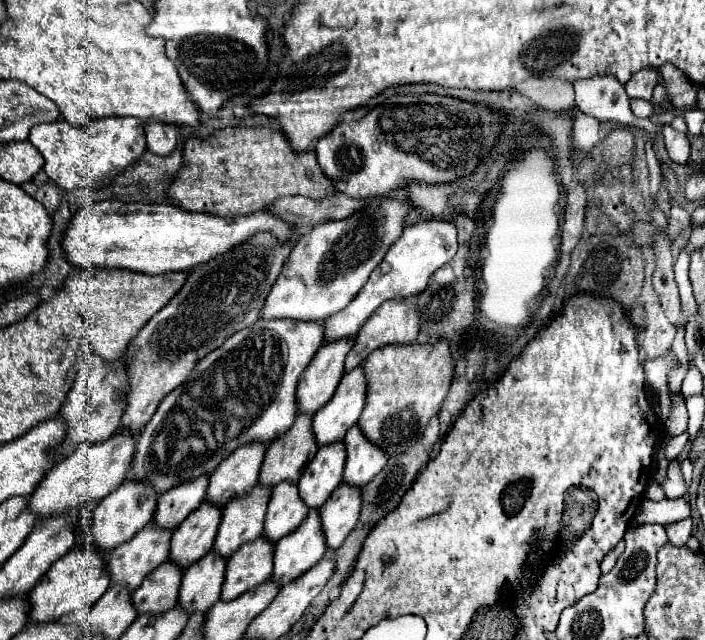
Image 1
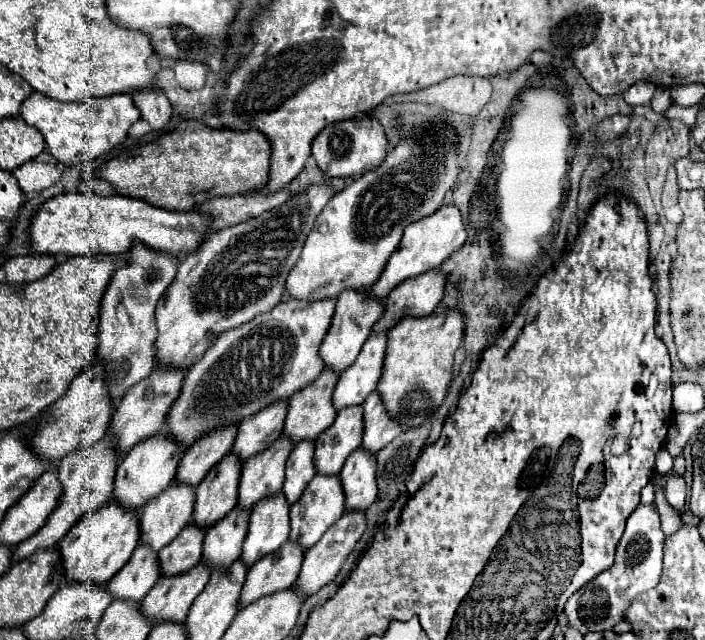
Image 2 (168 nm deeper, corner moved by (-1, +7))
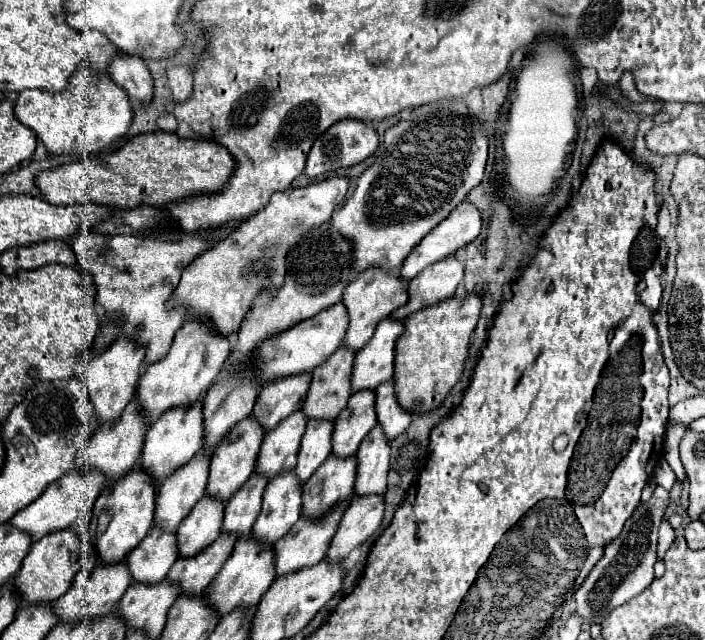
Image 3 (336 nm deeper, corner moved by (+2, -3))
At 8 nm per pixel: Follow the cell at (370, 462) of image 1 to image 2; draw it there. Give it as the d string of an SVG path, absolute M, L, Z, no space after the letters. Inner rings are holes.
M372 392L364 400L364 440L362 446L376 454L382 450L386 444L390 444L400 432L400 424L392 420L388 410L384 410L384 404L380 402L380 394Z

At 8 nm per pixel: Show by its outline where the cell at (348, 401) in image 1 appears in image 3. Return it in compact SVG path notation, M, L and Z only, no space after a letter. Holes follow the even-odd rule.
M385 318L377 324L369 344L355 354L353 374L351 374L351 392L375 390L393 378L393 352L399 334L403 332L403 322Z

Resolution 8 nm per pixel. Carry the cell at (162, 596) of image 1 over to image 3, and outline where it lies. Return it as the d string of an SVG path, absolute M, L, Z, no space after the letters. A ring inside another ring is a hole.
M203 496L195 504L193 512L183 520L183 524L179 524L175 532L179 558L197 556L201 550L205 550L219 538L217 528L221 528L223 510L225 504L217 504L217 500L209 500L209 496Z

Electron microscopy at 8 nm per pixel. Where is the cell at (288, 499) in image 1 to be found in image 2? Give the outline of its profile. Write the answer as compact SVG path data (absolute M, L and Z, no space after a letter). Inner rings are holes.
M300 442L300 446L294 446L286 462L286 482L282 490L290 504L294 504L300 498L300 494L316 474L312 466L312 446L314 442Z

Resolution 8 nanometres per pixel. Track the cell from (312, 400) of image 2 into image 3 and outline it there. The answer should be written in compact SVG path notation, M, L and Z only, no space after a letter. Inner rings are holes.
M337 348L333 356L313 372L307 398L303 402L303 414L307 420L335 420L345 408L349 392L349 376L353 368L353 352Z

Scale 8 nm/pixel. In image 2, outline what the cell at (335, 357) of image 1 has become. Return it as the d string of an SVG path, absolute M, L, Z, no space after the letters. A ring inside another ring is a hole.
M344 290L344 294L340 294L336 302L336 314L332 326L320 346L320 356L324 364L338 374L344 372L356 360L362 344L370 336L372 326L376 324L376 318L380 318L380 314L384 314L384 300L372 302L372 298L368 298L368 290L360 290L360 294L356 294L356 290Z

